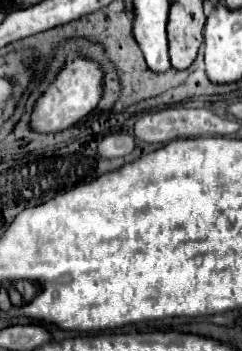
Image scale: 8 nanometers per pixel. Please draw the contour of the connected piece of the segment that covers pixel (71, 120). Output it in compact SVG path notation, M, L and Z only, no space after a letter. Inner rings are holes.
M83 59L67 63L65 69L57 75L57 79L47 87L43 97L37 101L35 111L31 115L31 127L39 133L63 131L75 125L77 121L85 119L97 105L99 95L101 95L101 69L97 67L97 63Z

